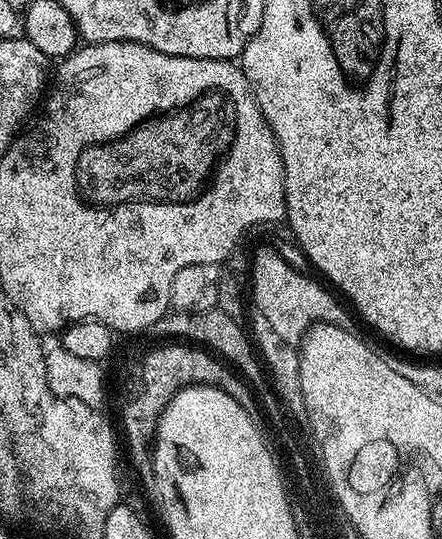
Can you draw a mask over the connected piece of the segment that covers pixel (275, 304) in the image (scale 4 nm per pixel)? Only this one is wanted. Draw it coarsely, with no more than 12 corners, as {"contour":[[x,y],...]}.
{"contour":[[278,252],[252,261],[255,312],[294,339],[314,319],[349,330],[351,312]]}

